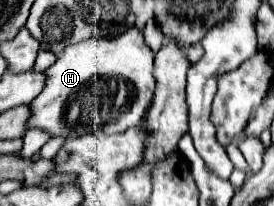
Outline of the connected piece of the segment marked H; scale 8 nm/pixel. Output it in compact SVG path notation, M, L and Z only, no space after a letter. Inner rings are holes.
M137 26L111 38L89 38L67 46L57 62L45 70L47 84L43 92L31 102L31 118L27 128L43 128L51 136L81 136L83 132L101 130L107 134L125 132L129 126L141 124L155 96L155 76L153 76L155 52L145 44L143 32ZM121 78L135 86L135 96L125 114L113 106L109 92L109 80Z

